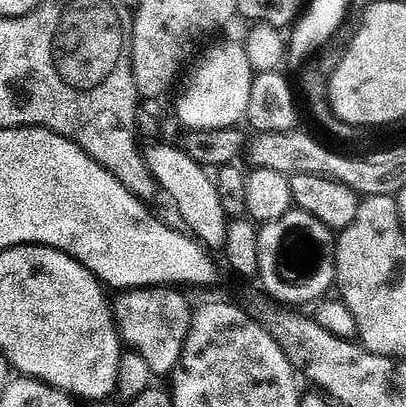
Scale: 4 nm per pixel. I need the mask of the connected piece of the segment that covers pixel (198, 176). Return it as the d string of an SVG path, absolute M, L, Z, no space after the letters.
M152 143L152 146L145 146L143 148L144 163L148 167L151 177L157 183L157 188L174 203L181 219L184 221L184 226L197 240L206 245L213 245L212 243L219 244L224 240L225 230L222 226L225 224L226 219L222 216L215 215L215 212L222 205L222 197L217 185L209 176L209 170L198 162L192 160L187 156L181 148L174 145L163 145L159 143Z

